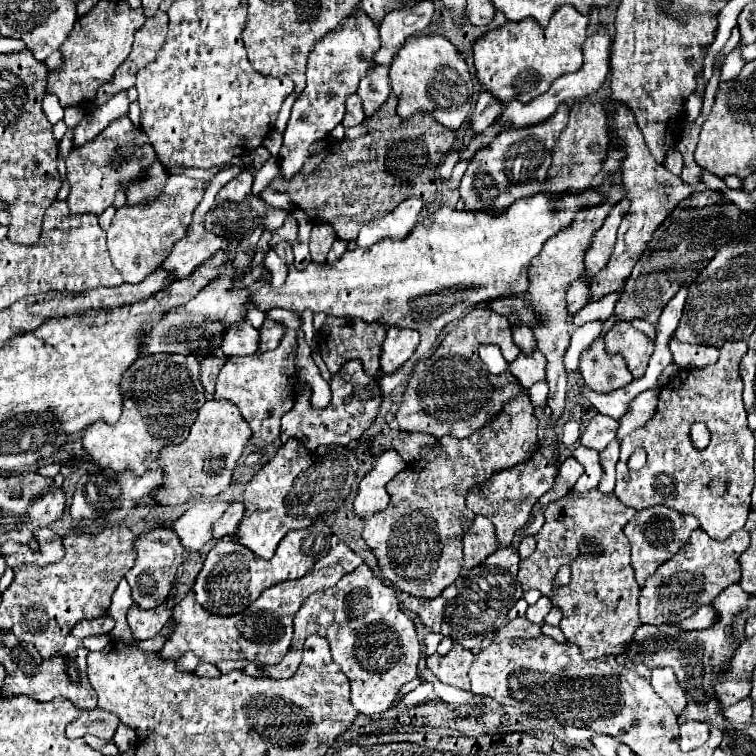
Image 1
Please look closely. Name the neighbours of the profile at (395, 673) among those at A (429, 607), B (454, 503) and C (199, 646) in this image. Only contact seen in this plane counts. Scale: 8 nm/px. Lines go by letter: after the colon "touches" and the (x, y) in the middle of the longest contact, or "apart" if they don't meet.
A: touches (399, 601)
B: touches (387, 583)
C: touches (294, 617)

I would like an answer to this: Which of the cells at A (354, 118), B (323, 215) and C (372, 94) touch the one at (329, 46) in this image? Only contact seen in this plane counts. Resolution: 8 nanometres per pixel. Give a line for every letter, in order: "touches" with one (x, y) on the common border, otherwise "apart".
A: touches (345, 106)
B: touches (297, 172)
C: touches (362, 77)

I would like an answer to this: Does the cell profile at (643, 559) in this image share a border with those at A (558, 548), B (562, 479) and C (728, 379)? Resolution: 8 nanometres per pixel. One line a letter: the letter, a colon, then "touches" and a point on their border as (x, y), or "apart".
A: touches (632, 567)
B: apart
C: touches (695, 517)

